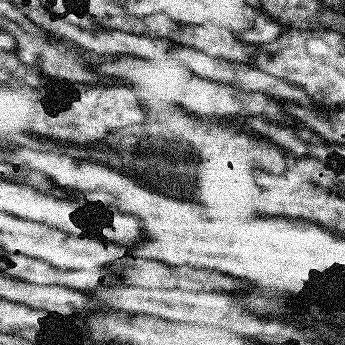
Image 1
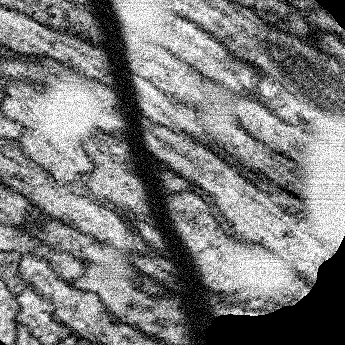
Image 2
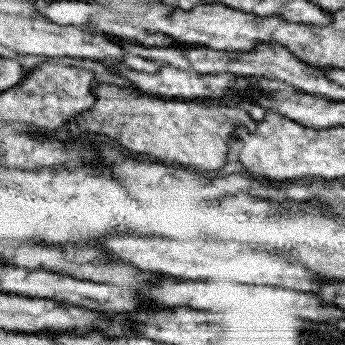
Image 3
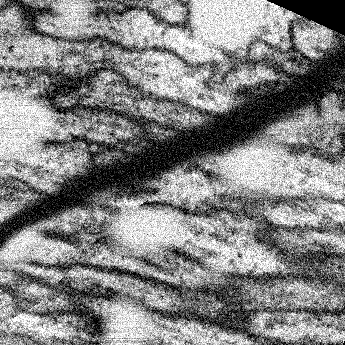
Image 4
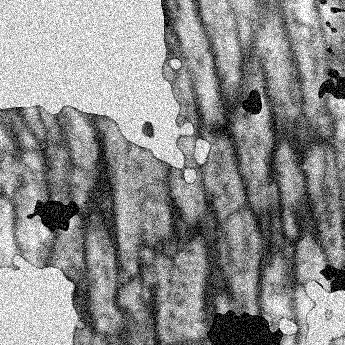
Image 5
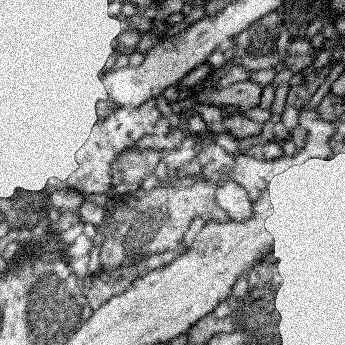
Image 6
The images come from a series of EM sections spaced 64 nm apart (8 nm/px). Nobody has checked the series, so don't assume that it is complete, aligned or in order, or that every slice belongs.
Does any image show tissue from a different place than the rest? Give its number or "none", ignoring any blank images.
6

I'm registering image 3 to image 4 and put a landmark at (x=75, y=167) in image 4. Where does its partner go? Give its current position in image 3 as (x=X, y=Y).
(x=268, y=136)

